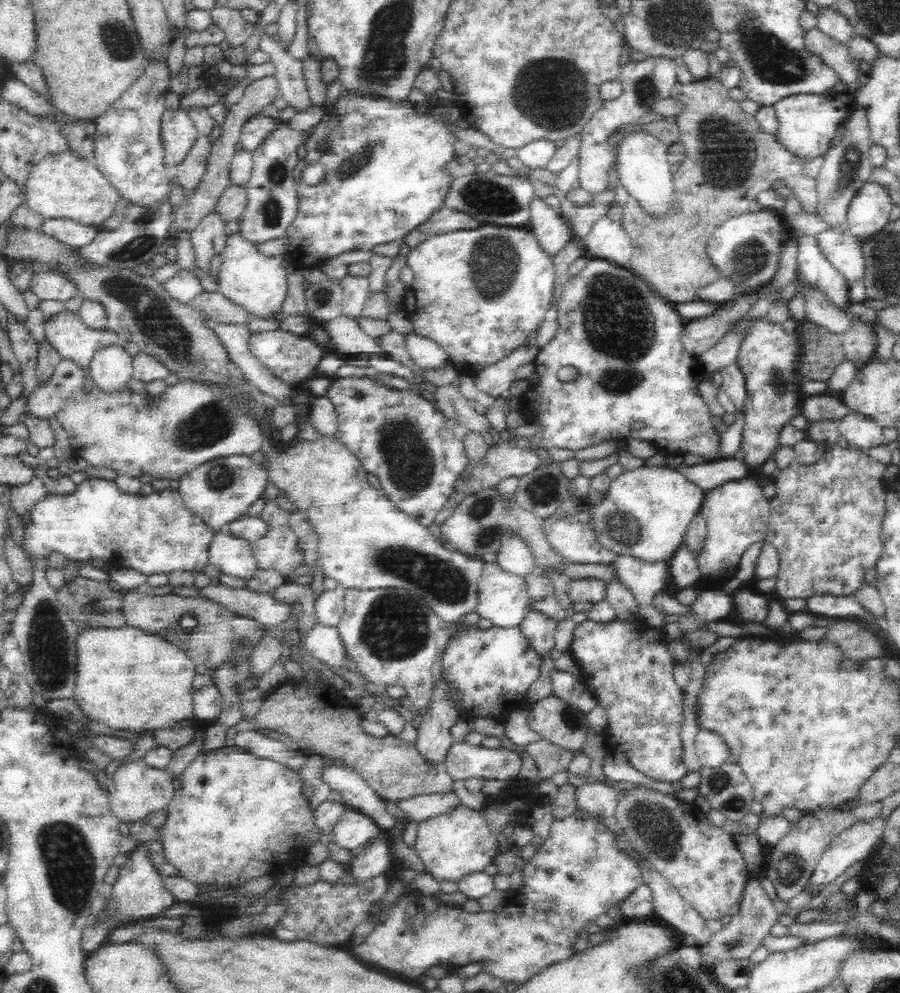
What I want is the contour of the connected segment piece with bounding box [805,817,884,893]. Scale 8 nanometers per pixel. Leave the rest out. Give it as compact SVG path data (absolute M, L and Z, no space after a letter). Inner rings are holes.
M878 817L871 822L858 822L836 836L815 864L806 881L805 891L807 888L815 893L827 890L835 878L846 872L846 868L867 858L876 838L882 837L883 830L884 825Z

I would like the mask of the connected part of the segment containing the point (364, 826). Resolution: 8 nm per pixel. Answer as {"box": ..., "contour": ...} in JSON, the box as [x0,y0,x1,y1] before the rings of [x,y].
{"box":[331,808,379,850],"contour":[[[347,808],[340,815],[331,838],[346,850],[364,846],[379,830],[379,826],[358,809]]]}

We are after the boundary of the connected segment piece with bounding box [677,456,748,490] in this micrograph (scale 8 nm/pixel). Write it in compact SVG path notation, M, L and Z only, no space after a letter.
M728 456L723 460L703 463L696 467L686 467L682 464L677 470L702 489L709 490L728 480L744 479L747 469L742 460Z

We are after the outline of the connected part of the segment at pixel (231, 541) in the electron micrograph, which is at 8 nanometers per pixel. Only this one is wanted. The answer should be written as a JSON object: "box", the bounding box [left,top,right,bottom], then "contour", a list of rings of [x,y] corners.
{"box":[208,528,257,578],"contour":[[[228,528],[214,531],[208,544],[208,562],[221,573],[250,578],[257,568],[250,544],[250,540],[235,536]]]}

